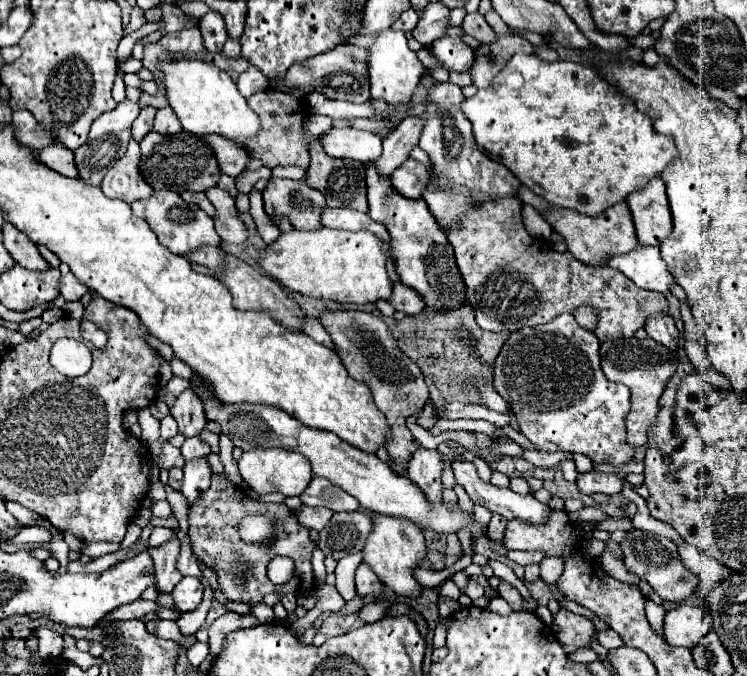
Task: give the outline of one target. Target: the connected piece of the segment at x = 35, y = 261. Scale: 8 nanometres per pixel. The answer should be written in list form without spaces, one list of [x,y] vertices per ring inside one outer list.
[[[6,222],[2,226],[2,232],[4,232],[4,246],[10,252],[10,256],[16,260],[16,264],[30,268],[30,270],[46,270],[48,268],[46,260],[40,256],[38,248],[36,248],[36,244],[30,242],[30,238],[24,232],[20,232],[10,222]]]

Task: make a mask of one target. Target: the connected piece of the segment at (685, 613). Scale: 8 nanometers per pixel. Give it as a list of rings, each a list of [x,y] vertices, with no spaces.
[[[680,604],[664,616],[664,640],[670,646],[694,648],[712,630],[712,616],[700,606]]]

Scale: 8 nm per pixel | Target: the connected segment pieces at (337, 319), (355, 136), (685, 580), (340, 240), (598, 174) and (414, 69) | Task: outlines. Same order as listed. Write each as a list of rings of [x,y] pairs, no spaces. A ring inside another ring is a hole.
[[[356,310],[326,312],[322,314],[322,326],[332,336],[338,356],[346,366],[348,374],[354,380],[364,382],[372,390],[376,406],[382,410],[382,414],[390,424],[390,436],[386,442],[386,450],[392,458],[390,468],[394,468],[400,474],[406,474],[406,464],[410,456],[418,450],[412,432],[406,428],[406,418],[424,408],[428,400],[428,386],[424,382],[420,368],[400,352],[388,326],[374,314]]]
[[[332,128],[320,136],[320,144],[332,158],[354,158],[364,164],[374,162],[382,148],[382,140],[378,136],[356,128]]]
[[[632,530],[632,532],[628,532],[628,536],[620,548],[624,552],[626,568],[630,572],[638,574],[642,580],[646,580],[662,600],[680,604],[694,596],[694,592],[698,588],[698,576],[694,576],[694,572],[690,572],[680,562],[678,546],[672,544],[668,538],[658,536],[658,534],[652,536],[652,532],[644,532],[644,530]]]
[[[320,228],[314,232],[282,232],[260,254],[260,266],[284,288],[310,298],[332,302],[378,302],[392,296],[392,282],[386,272],[382,242],[372,232],[346,232]]]
[[[514,54],[492,84],[466,98],[460,108],[472,124],[482,154],[510,168],[524,186],[550,204],[586,216],[598,216],[606,208],[624,202],[678,158],[672,136],[658,134],[646,112],[638,110],[626,96],[600,80],[592,68],[576,62],[546,62],[536,54]]]
[[[382,30],[376,44],[370,48],[368,56],[368,70],[370,70],[370,90],[374,100],[384,100],[388,104],[410,104],[416,92],[416,86],[426,72],[422,62],[418,60],[416,52],[408,48],[404,32],[398,30]]]

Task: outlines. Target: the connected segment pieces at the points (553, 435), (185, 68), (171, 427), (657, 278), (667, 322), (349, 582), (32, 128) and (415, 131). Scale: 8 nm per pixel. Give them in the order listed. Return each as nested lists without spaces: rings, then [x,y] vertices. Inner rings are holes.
[[[560,314],[548,324],[536,328],[524,328],[510,334],[508,342],[494,364],[494,388],[508,402],[518,418],[520,432],[536,444],[538,450],[556,452],[566,450],[588,456],[594,464],[612,462],[626,464],[632,460],[634,448],[626,442],[626,414],[630,410],[630,390],[622,384],[610,382],[600,368],[600,342],[584,330],[574,316]]]
[[[168,58],[160,62],[160,70],[164,74],[168,104],[176,112],[186,132],[218,132],[224,138],[236,142],[238,146],[242,146],[244,140],[258,134],[258,116],[254,114],[254,110],[250,110],[246,98],[238,92],[234,80],[218,66],[202,60]]]
[[[166,416],[162,418],[162,438],[164,440],[170,440],[172,436],[178,434],[178,428],[176,428],[176,420],[172,416]]]
[[[638,246],[628,254],[614,256],[608,260],[610,268],[620,270],[628,276],[636,286],[660,294],[670,294],[672,286],[676,284],[674,276],[666,268],[666,262],[660,256],[658,246]]]
[[[668,314],[666,316],[650,316],[650,320],[646,322],[646,332],[658,344],[662,344],[670,350],[678,350],[680,334],[674,326],[674,320]]]
[[[348,554],[344,556],[338,566],[336,566],[336,590],[340,592],[340,596],[350,602],[356,596],[356,588],[354,588],[354,570],[356,566],[362,562],[360,554]]]
[[[28,110],[14,112],[12,124],[16,128],[18,142],[32,148],[32,150],[40,150],[40,148],[46,148],[46,146],[54,144],[54,138],[50,136],[50,132],[46,128],[42,128]]]
[[[424,116],[406,118],[398,124],[398,128],[392,132],[392,136],[388,136],[384,140],[384,152],[374,162],[382,176],[390,176],[410,156],[410,148],[414,148],[418,144],[424,122],[426,122]]]

